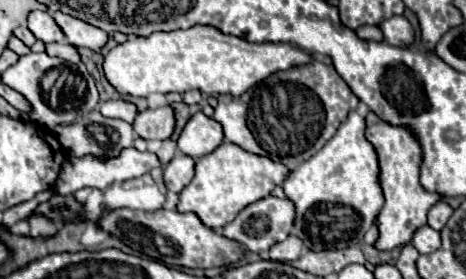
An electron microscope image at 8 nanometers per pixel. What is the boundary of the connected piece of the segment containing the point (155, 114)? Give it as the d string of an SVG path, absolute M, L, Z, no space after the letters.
M160 106L160 108L148 108L140 112L134 120L134 132L142 136L144 140L166 140L172 136L176 126L174 110L172 106Z

